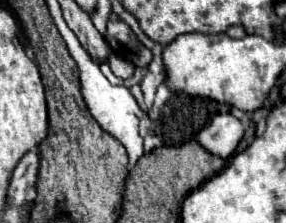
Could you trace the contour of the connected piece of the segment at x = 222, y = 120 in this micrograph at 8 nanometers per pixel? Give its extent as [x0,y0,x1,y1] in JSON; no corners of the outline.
[197,114,243,160]

